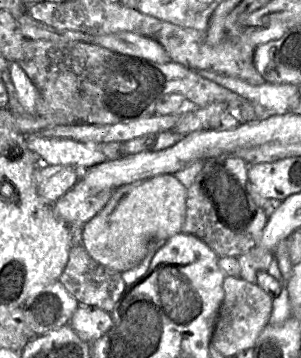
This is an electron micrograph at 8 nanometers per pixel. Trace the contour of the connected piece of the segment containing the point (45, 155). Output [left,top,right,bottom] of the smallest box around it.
[25,133,107,172]

